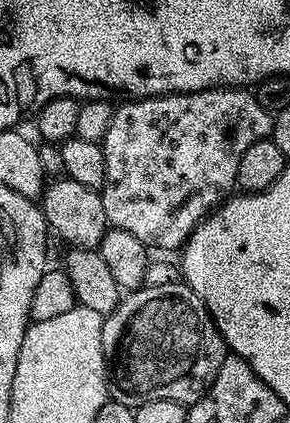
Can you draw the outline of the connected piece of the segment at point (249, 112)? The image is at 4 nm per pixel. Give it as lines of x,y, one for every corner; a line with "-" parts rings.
220,86
214,90
200,90
190,94
163,94
159,98
134,98
120,103
113,112
111,128
107,130
105,141
101,143
101,151
105,157
105,184
99,193
103,200
103,212
107,216
110,227
114,230
131,232
146,247
158,246
161,250
180,251
189,241
194,228
212,214
215,207
222,201
223,196
234,193
237,186
237,173
239,172
239,160
243,160
243,152
251,148
261,138
270,137
273,133
274,115
266,110
263,104
259,104
256,93
252,89
239,86

